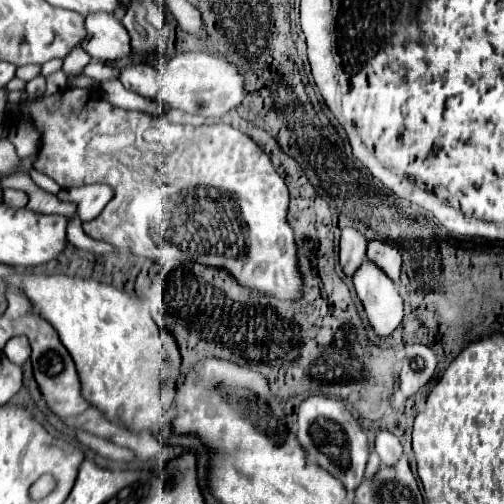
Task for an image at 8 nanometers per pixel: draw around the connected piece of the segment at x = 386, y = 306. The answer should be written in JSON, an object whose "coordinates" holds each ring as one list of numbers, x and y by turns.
{"coordinates":[[365,260,355,272,353,284,367,314,369,326,379,338,391,336,403,318,403,300,395,282,391,282,373,262]]}

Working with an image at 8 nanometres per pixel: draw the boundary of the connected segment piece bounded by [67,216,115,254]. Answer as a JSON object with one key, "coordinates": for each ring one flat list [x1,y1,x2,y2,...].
{"coordinates":[[75,216,73,220,69,220,69,226,67,226,67,240,69,240,71,244,75,244,77,248,83,248,83,250,89,250,89,252,95,252,95,254,109,254,109,252,115,252,113,246,89,238,89,236,83,232,81,220,79,220,77,216]]}

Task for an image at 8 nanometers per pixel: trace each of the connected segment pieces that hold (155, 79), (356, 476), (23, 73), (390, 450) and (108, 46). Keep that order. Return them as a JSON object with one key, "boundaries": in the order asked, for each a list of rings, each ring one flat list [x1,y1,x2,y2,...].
{"boundaries":[[[135,64,135,66,125,66,119,76,121,84,131,90,141,94,143,98,155,100,159,94,159,70,149,66,149,64]],[[309,396,299,406,299,442,307,450,309,458,329,470,335,478,339,478,347,490,355,490,365,474,365,464,369,456,367,436,353,418,353,414,345,408,341,400,331,400,329,396]],[[25,64,25,66,19,66,19,68,17,68,17,78,25,80,25,82,33,80,33,78,39,76,39,74,41,74,41,66,39,66,39,64]],[[377,430,377,436,375,436,375,450,381,458,381,462,385,464,395,464,399,460,399,456,403,454,403,448,401,448,401,442,395,434,387,432,387,430]],[[89,14,85,18,85,28,87,38,83,40,81,48,91,58,101,62,113,62,131,54,129,34,123,24,115,18,115,14]]]}

